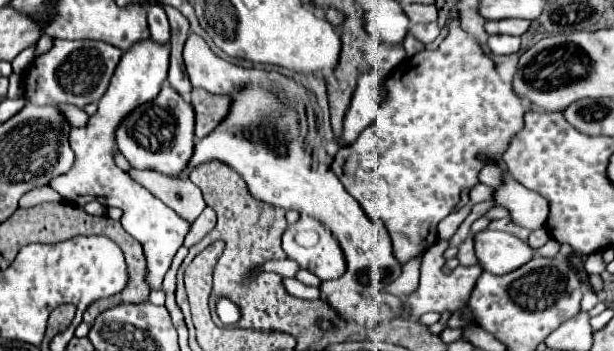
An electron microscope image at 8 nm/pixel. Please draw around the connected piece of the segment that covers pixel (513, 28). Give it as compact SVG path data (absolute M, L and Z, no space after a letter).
M505 18L505 20L489 20L485 24L485 30L489 34L511 34L511 36L521 36L529 30L531 20L521 20L521 18Z

